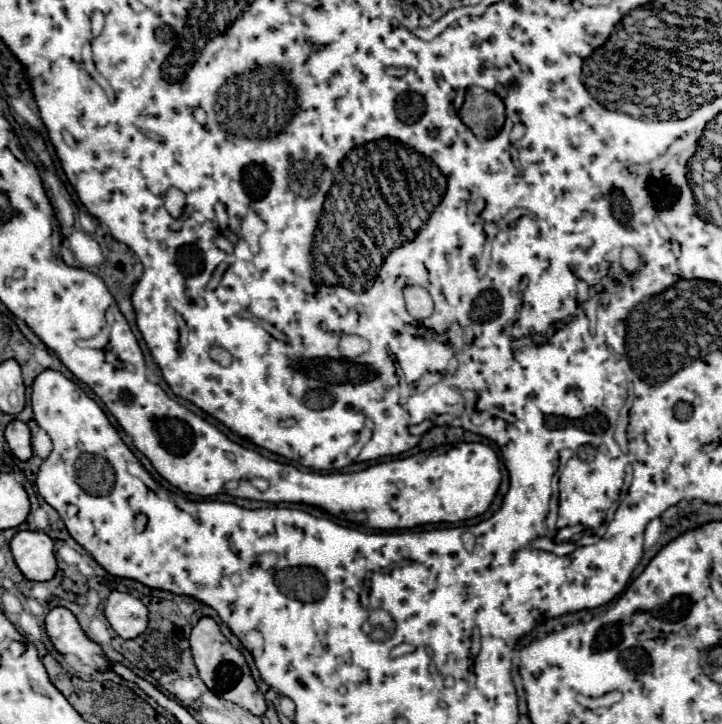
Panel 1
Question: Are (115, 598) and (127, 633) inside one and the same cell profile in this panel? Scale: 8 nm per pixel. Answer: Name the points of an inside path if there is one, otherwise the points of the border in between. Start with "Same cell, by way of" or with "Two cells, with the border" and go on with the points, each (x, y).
Same cell, by way of (116, 621)

